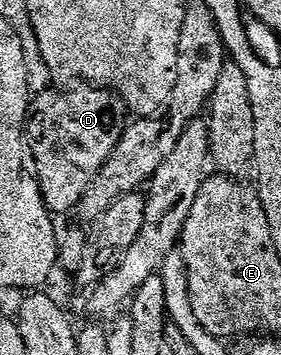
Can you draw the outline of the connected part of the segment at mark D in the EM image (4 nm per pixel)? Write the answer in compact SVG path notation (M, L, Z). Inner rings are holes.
M77 85L70 91L45 91L41 96L32 100L31 141L29 148L35 153L35 163L38 166L41 186L41 197L50 212L60 217L68 213L72 207L82 206L87 185L99 173L101 167L121 139L127 126L127 108L121 96L115 91L96 85Z

